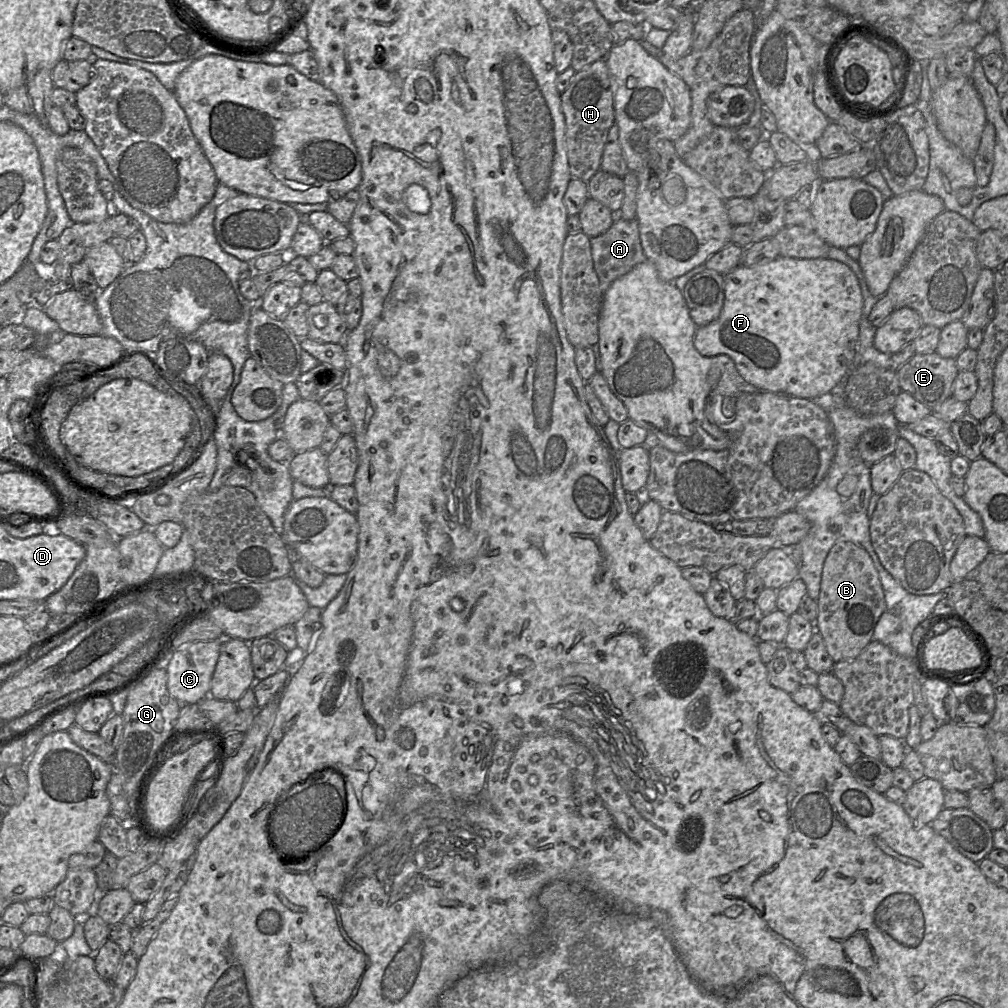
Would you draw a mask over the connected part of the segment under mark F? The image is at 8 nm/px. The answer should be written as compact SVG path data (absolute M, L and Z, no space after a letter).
M778 257L762 265L747 267L739 264L724 275L724 303L720 316L711 323L697 329L694 336L694 346L703 356L712 357L720 354L729 356L735 363L739 374L760 391L782 393L796 398L814 400L830 393L858 364L857 341L862 308L863 297L856 275L848 266L837 260L830 258L797 259Z

